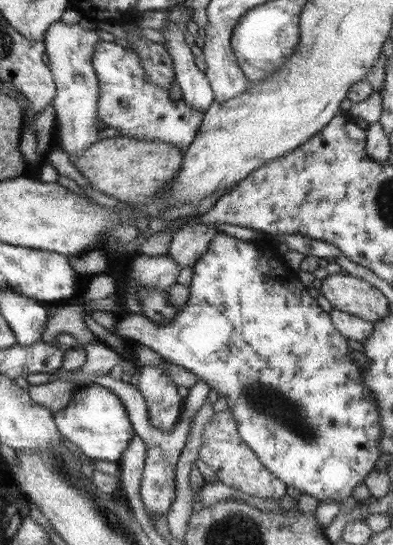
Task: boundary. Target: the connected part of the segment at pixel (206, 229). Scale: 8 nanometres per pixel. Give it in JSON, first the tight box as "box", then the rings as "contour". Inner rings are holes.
{"box":[168,224,220,269],"contour":[[[185,224],[174,231],[168,254],[181,269],[193,264],[208,250],[211,240],[220,232],[215,224]]]}

